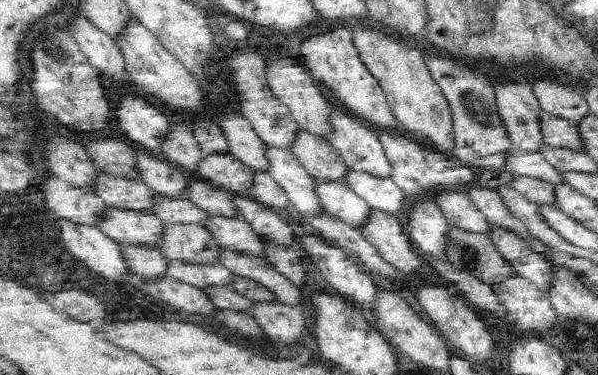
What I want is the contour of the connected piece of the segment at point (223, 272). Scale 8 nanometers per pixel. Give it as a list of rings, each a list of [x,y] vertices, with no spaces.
[[[177,260],[169,261],[168,275],[173,279],[199,288],[203,291],[211,288],[234,290],[236,275],[223,264],[214,266],[185,265]]]

